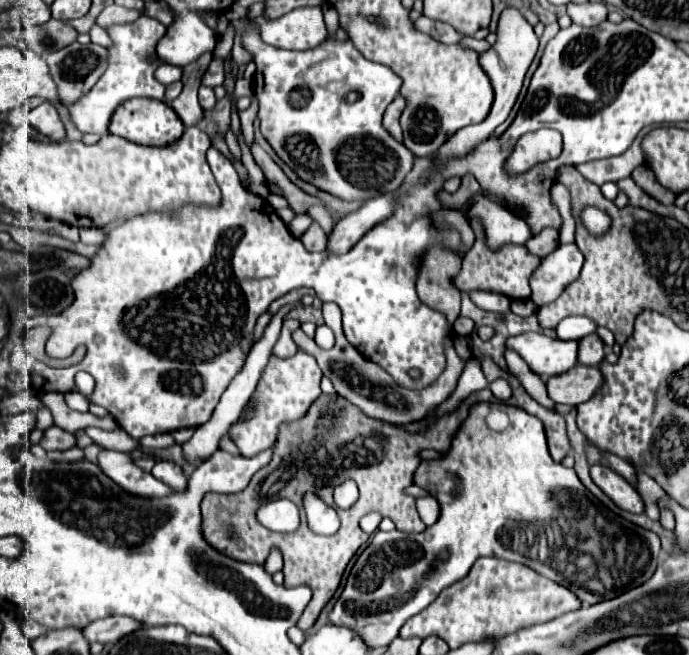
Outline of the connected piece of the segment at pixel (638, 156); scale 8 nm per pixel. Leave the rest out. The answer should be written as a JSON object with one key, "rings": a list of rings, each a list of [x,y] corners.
{"rings":[[[651,128],[643,129],[626,153],[610,159],[582,163],[576,169],[592,183],[608,183],[608,181],[620,181],[628,177],[638,165],[644,165],[646,161],[646,155],[642,151],[642,139],[650,130]]]}

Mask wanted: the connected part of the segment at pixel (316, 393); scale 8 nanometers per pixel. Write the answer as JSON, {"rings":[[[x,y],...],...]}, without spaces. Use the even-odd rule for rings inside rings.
{"rings":[[[298,349],[296,355],[292,355],[288,359],[276,357],[272,353],[272,357],[252,393],[252,411],[246,415],[246,419],[236,421],[230,427],[230,437],[234,439],[240,453],[244,457],[254,457],[260,451],[274,445],[280,425],[298,421],[300,417],[304,417],[304,413],[308,413],[310,405],[322,395],[320,379],[322,379],[322,371],[320,371],[316,359],[308,353],[304,353],[302,349]]]}

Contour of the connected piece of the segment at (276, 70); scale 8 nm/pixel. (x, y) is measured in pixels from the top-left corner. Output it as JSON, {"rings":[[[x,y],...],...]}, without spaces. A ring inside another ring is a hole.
{"rings":[[[262,1],[248,7],[246,17],[242,19],[242,23],[246,23],[242,31],[242,45],[258,67],[254,73],[254,93],[260,101],[260,131],[270,141],[274,151],[304,181],[346,201],[372,199],[400,187],[412,169],[414,155],[404,145],[394,141],[382,127],[382,115],[386,107],[398,97],[402,87],[400,77],[386,65],[364,59],[346,37],[344,29],[338,29],[334,37],[328,35],[318,47],[308,51],[284,51],[266,45],[254,27],[254,19],[262,17],[264,9],[266,5]]]}

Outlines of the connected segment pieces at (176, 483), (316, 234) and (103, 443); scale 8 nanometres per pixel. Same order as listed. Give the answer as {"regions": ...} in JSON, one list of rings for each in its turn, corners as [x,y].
{"regions":[[[[158,461],[152,469],[152,475],[156,479],[160,479],[162,483],[172,485],[172,489],[176,489],[176,491],[186,489],[186,475],[184,475],[182,467],[176,465],[174,461]]],[[[316,221],[308,227],[308,231],[300,239],[308,251],[322,251],[322,249],[326,249],[326,243],[328,243],[326,233],[322,231],[322,227]]],[[[86,427],[84,431],[86,431],[86,435],[88,435],[96,445],[100,445],[102,449],[112,449],[112,451],[130,453],[130,451],[136,449],[136,445],[138,445],[138,441],[132,439],[132,437],[120,427],[112,431],[98,429],[98,427]]]]}

